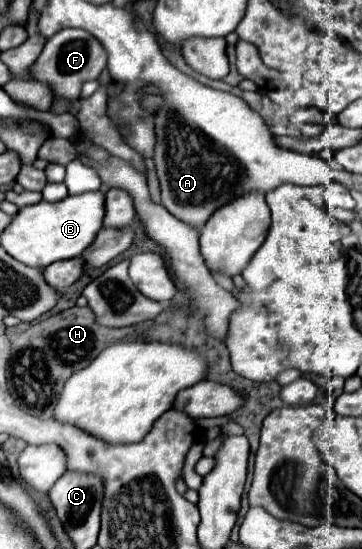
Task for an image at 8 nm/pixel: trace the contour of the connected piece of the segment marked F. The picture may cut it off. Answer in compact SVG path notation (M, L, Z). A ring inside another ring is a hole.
M65 28L47 40L37 64L33 66L35 68L33 74L39 82L47 82L55 94L67 100L75 100L79 98L81 84L99 78L105 66L107 66L107 52L103 50L103 46L97 42L95 36L87 34L87 30Z

